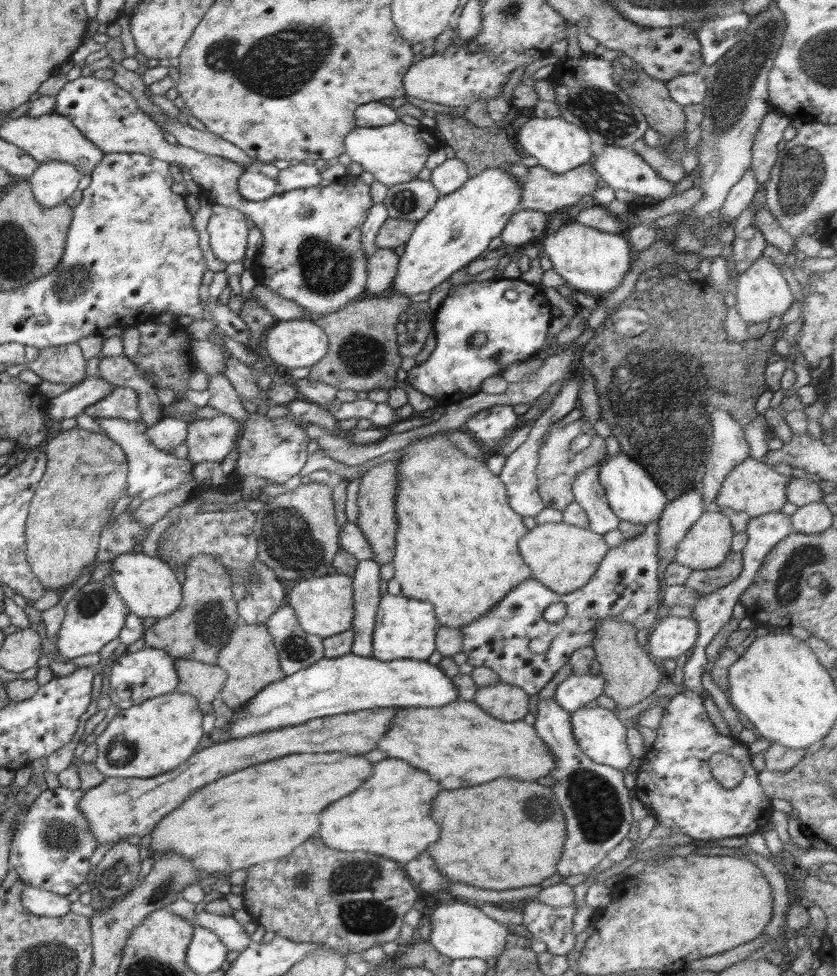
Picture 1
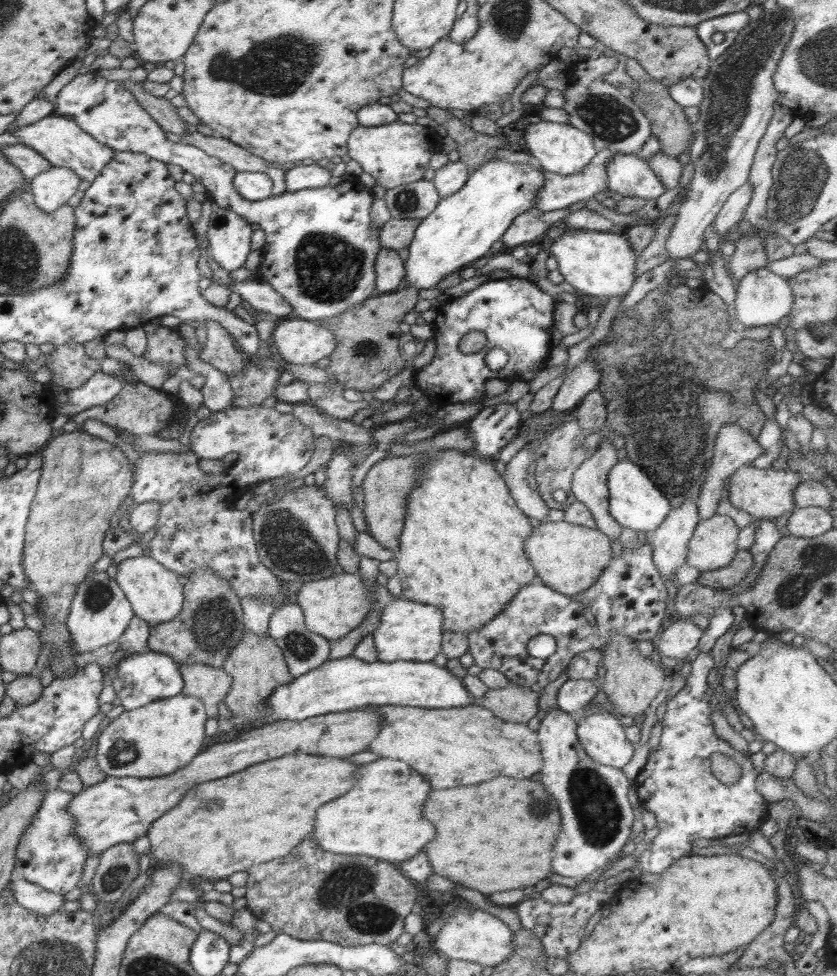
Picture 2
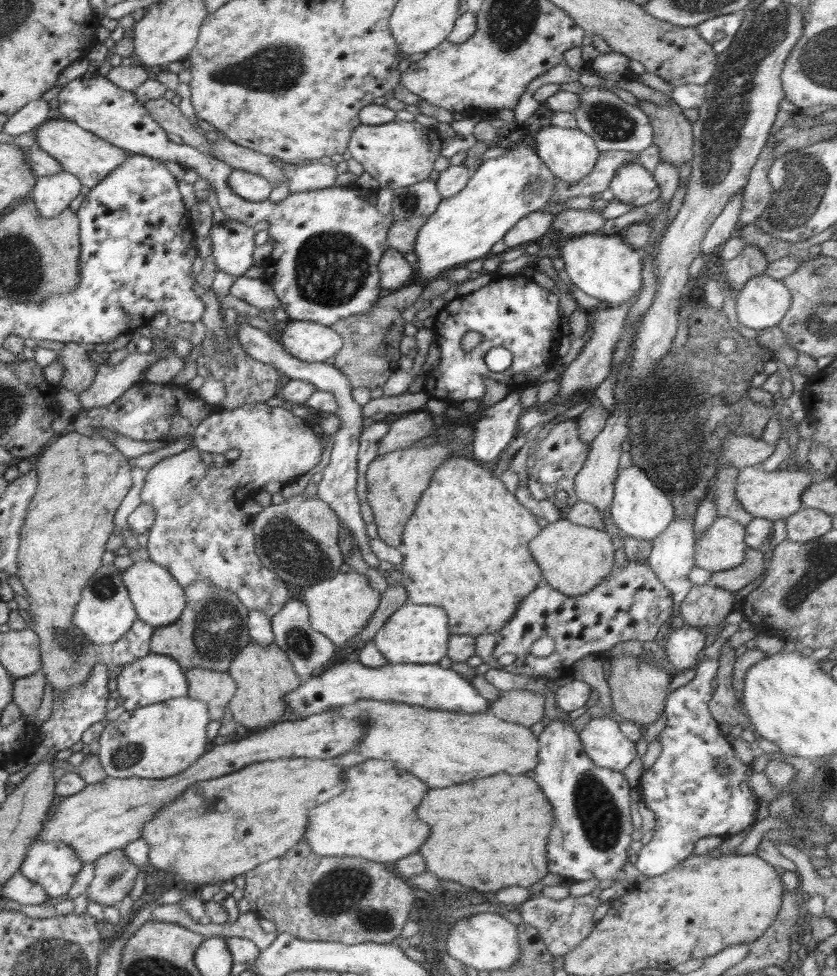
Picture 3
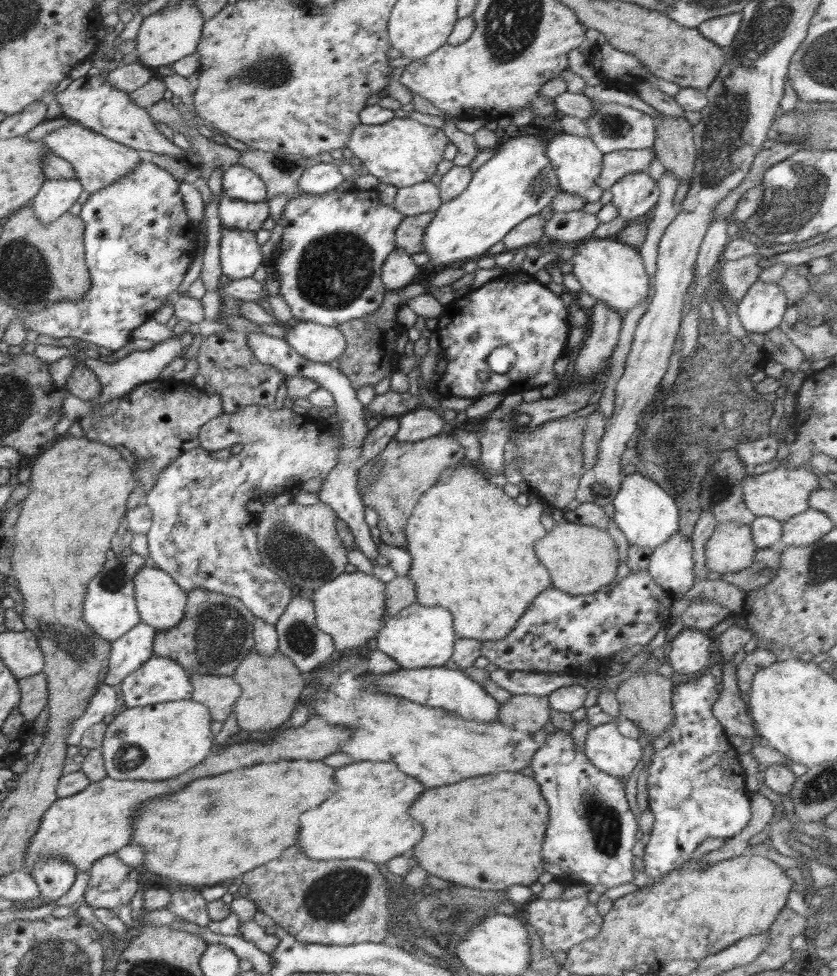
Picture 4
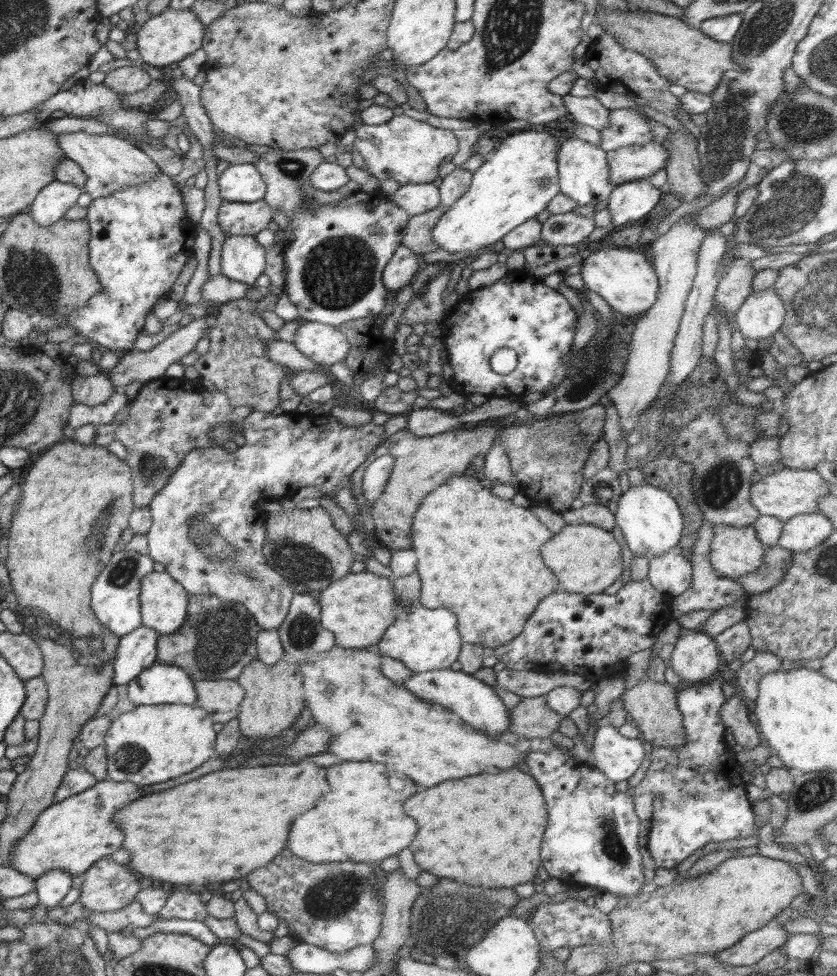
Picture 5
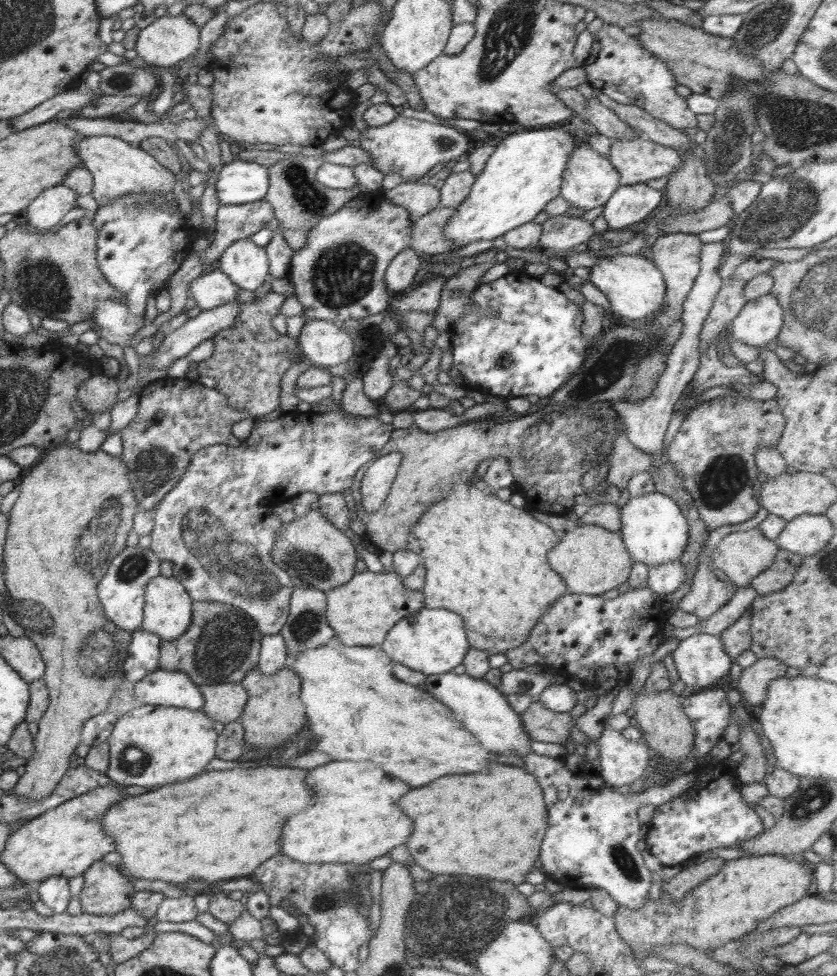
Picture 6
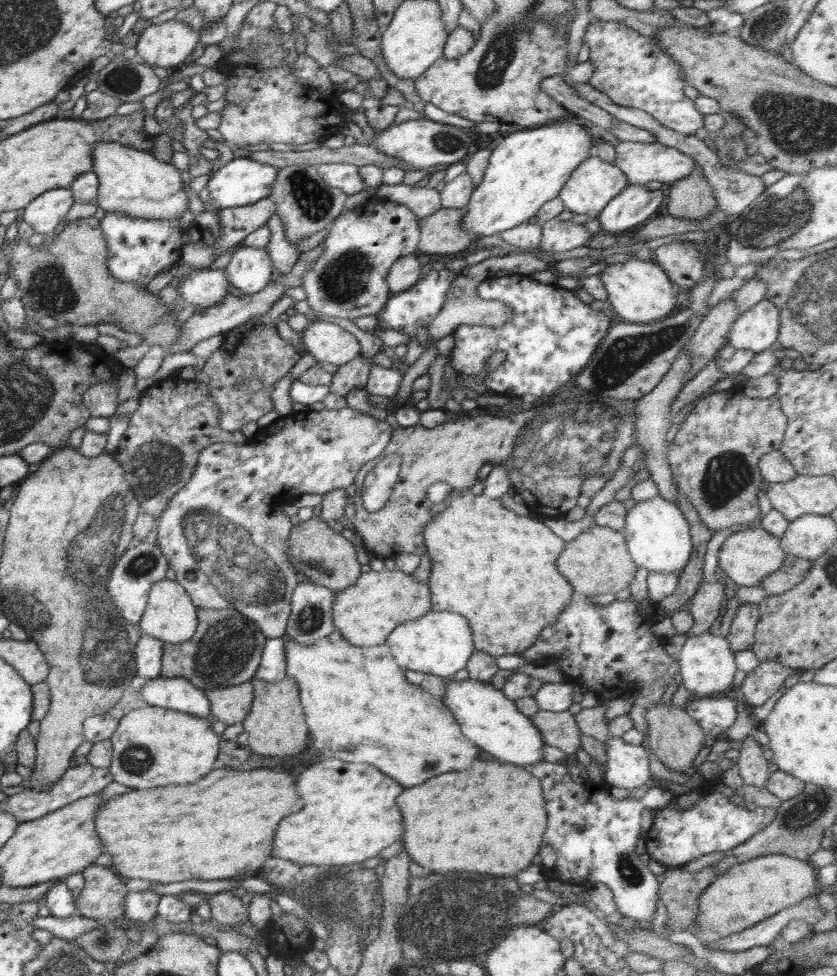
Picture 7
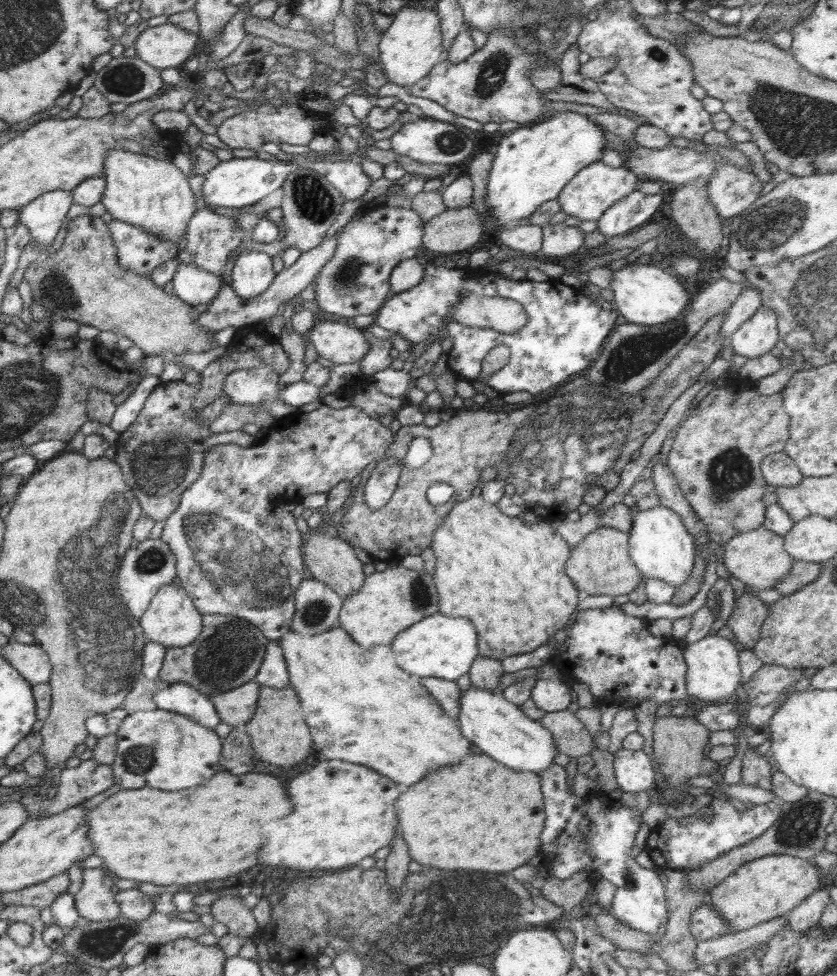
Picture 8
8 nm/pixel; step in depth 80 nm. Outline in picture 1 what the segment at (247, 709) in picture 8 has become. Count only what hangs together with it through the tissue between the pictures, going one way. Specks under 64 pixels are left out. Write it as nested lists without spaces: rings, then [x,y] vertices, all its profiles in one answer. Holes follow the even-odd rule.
[[[176,659],[174,667],[179,680],[175,690],[194,696],[204,715],[212,713],[211,702],[226,682],[226,671],[217,665],[184,659]]]

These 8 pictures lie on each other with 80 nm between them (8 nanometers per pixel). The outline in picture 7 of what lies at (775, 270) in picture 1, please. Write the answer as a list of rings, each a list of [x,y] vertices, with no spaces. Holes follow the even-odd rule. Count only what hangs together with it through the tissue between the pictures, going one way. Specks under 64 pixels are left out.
[[[760,299],[738,316],[728,336],[728,344],[736,349],[751,350],[758,354],[777,346],[780,311],[769,300]]]

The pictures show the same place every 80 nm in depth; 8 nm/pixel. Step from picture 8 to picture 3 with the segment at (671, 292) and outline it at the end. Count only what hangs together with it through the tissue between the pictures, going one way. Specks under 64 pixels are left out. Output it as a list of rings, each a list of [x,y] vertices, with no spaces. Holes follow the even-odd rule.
[[[588,233],[570,237],[559,250],[560,257],[565,262],[563,270],[567,272],[571,284],[586,292],[588,296],[598,298],[603,305],[621,306],[622,303],[640,294],[643,286],[644,254],[624,242],[622,235]]]

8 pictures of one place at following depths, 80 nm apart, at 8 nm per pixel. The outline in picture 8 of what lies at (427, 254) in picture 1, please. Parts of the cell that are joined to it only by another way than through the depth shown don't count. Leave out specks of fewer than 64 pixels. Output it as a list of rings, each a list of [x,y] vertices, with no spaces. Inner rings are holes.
[[[553,112],[544,121],[519,127],[502,137],[492,162],[485,198],[488,218],[494,222],[485,222],[485,230],[501,231],[521,218],[529,218],[543,202],[558,198],[582,168],[601,161],[607,131],[601,126],[586,114]]]

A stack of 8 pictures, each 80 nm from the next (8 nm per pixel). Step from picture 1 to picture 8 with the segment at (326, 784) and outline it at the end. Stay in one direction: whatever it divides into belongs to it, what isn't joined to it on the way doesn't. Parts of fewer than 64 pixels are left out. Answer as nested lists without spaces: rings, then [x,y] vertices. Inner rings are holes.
[[[218,772],[200,786],[178,790],[178,792],[158,792],[154,788],[120,789],[102,804],[87,811],[89,839],[95,855],[100,856],[104,868],[117,880],[135,880],[162,886],[179,884],[196,886],[210,881],[241,881],[242,878],[228,878],[240,874],[258,864],[258,852],[262,848],[264,836],[262,826],[268,820],[278,820],[292,812],[284,784],[280,778],[270,774],[242,774],[232,776],[228,772]]]

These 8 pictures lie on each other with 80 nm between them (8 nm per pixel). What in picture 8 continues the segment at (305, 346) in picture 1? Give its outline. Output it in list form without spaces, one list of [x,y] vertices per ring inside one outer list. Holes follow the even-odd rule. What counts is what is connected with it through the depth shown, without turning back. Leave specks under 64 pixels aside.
[[[320,319],[308,335],[319,359],[324,363],[358,362],[371,348],[364,333],[348,324]]]

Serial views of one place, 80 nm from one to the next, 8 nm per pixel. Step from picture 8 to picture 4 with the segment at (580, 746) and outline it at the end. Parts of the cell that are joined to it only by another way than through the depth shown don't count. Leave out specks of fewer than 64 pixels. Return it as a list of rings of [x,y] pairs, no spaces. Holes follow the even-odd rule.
[[[513,694],[499,706],[499,722],[533,735],[551,720],[549,698],[533,694]]]

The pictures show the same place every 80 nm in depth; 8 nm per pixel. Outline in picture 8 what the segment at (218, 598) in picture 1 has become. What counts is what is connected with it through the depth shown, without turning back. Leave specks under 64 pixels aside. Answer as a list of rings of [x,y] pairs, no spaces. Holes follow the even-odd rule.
[[[203,614],[202,632],[196,640],[183,647],[166,647],[160,680],[190,685],[202,694],[228,692],[252,681],[259,671],[269,643],[259,628],[234,615]]]

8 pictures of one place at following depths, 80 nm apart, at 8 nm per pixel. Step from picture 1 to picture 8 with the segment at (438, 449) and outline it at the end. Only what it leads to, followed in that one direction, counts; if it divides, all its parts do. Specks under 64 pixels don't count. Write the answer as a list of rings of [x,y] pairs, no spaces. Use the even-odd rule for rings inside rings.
[[[470,495],[466,500],[461,500],[454,504],[446,520],[444,520],[444,524],[440,524],[440,528],[434,532],[429,548],[434,551],[436,556],[436,567],[432,575],[434,576],[436,589],[438,589],[438,597],[440,597],[438,601],[439,613],[451,617],[466,617],[472,622],[476,632],[478,632],[477,645],[481,656],[501,662],[506,657],[532,653],[538,646],[544,645],[551,637],[560,635],[576,610],[579,591],[574,587],[574,582],[570,580],[570,576],[565,571],[566,560],[569,560],[571,550],[566,540],[562,539],[546,520],[541,520],[535,524],[525,523],[518,517],[510,518],[510,516],[504,515],[495,504],[484,500],[481,495]]]

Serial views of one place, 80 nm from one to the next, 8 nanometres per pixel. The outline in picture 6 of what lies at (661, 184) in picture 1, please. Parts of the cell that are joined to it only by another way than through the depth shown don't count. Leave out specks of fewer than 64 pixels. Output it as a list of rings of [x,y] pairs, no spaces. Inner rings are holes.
[[[634,184],[620,186],[606,201],[601,214],[612,230],[625,229],[637,222],[647,222],[665,203],[664,192]]]

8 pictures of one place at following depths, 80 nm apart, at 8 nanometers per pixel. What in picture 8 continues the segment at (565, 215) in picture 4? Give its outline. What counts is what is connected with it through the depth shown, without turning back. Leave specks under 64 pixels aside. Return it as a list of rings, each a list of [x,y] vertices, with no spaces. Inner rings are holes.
[[[564,222],[541,227],[543,241],[541,250],[545,255],[553,258],[566,256],[584,249],[585,236],[587,235],[576,226],[568,226]]]

